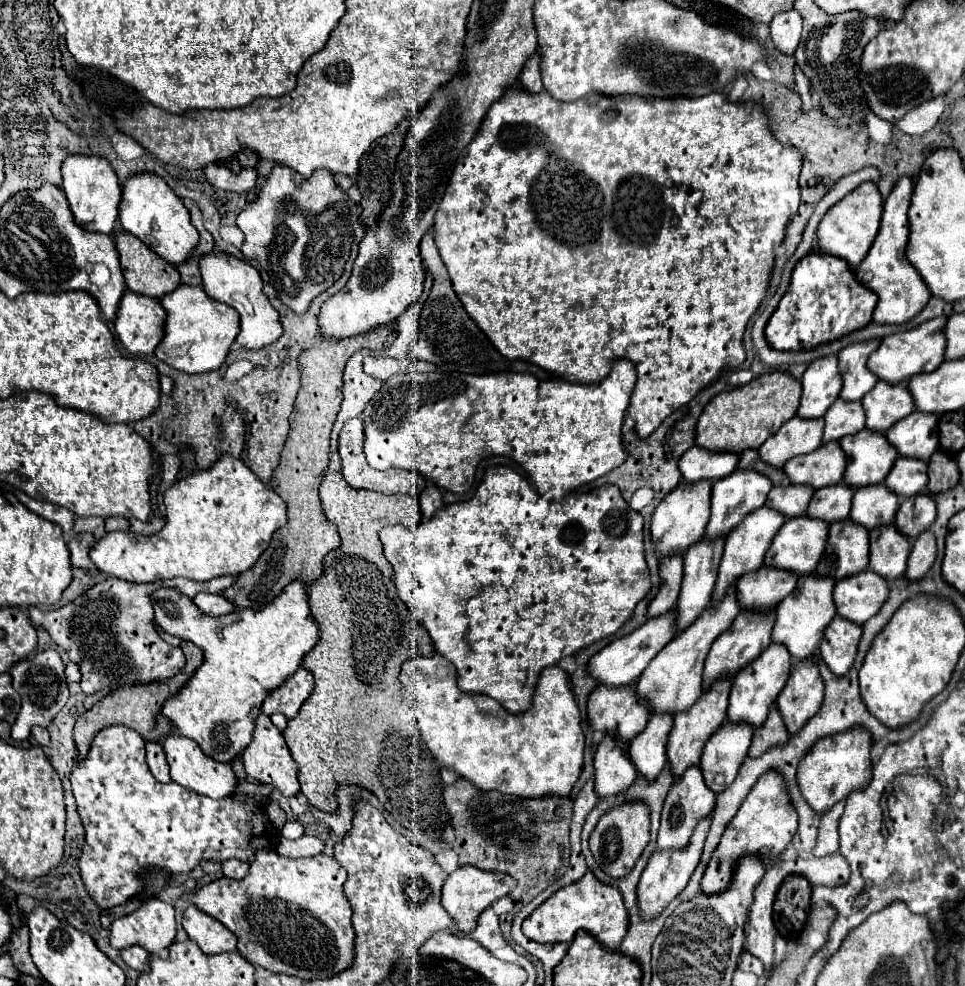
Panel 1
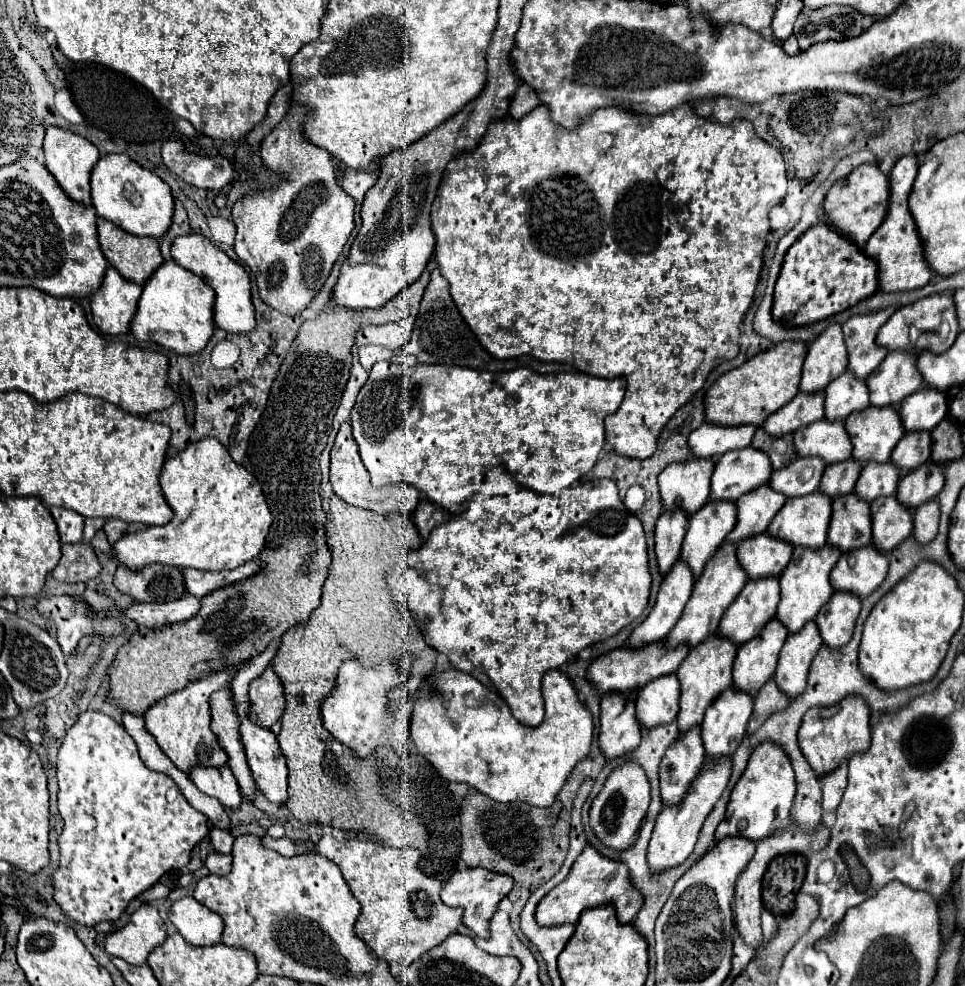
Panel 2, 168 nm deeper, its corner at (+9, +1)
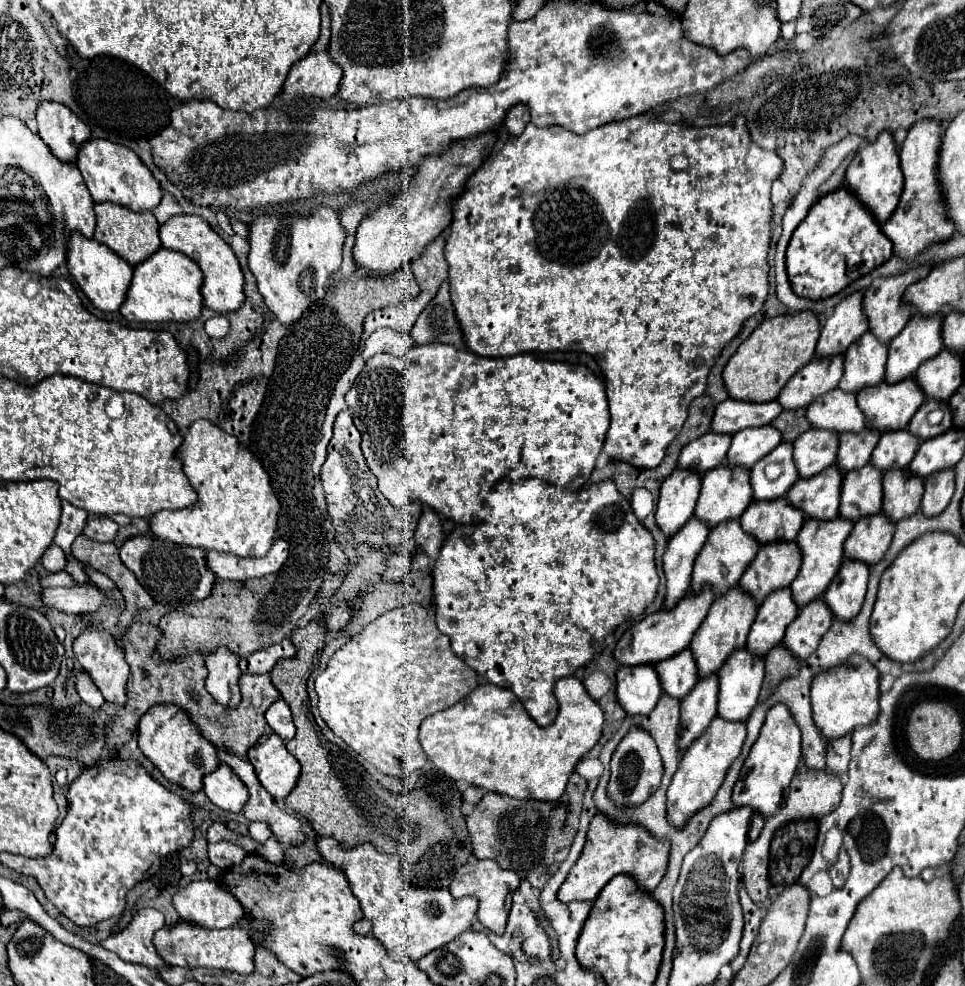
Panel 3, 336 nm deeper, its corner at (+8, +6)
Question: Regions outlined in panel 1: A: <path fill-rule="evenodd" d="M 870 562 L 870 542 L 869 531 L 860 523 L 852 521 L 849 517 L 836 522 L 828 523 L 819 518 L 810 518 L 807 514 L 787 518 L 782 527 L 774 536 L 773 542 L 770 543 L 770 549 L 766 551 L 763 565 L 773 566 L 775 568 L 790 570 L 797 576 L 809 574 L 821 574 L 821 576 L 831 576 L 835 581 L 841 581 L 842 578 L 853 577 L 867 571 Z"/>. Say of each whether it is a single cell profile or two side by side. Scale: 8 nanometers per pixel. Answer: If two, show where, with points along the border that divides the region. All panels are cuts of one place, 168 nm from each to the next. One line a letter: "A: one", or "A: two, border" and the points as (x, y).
A: two, border (829, 523), (826, 545), (813, 571)

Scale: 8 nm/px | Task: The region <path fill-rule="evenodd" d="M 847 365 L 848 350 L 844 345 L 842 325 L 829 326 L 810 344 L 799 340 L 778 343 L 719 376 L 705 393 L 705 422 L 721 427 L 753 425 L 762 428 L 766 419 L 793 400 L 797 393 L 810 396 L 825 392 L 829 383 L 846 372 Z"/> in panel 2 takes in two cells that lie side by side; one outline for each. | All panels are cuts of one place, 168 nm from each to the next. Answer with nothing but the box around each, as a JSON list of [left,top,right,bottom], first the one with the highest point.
[[799,325,847,396],[705,341,808,428]]

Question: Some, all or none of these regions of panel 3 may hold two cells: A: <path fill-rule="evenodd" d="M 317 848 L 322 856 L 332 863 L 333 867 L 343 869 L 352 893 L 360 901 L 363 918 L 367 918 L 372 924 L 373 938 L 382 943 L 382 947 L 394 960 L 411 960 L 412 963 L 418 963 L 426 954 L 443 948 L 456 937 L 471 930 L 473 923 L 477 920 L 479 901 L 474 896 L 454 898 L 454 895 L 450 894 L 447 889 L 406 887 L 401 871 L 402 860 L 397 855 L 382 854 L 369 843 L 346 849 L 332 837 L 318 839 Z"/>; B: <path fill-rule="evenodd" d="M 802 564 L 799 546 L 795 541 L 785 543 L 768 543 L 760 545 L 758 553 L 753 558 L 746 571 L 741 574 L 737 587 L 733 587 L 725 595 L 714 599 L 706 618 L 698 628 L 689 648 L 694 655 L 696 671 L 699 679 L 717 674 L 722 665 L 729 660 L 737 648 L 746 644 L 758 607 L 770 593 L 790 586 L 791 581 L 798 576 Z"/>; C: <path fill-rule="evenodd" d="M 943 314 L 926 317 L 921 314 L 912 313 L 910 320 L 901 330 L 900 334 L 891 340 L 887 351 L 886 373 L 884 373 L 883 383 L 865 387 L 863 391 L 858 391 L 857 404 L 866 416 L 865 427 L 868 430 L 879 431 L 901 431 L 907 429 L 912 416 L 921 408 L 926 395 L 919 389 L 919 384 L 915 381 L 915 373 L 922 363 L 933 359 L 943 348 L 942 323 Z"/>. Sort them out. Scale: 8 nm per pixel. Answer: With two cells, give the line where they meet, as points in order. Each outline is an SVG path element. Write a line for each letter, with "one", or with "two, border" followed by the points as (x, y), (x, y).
A: one
B: two, border (738, 586), (749, 595), (758, 605)
C: two, border (914, 376), (910, 375), (899, 382), (884, 382)

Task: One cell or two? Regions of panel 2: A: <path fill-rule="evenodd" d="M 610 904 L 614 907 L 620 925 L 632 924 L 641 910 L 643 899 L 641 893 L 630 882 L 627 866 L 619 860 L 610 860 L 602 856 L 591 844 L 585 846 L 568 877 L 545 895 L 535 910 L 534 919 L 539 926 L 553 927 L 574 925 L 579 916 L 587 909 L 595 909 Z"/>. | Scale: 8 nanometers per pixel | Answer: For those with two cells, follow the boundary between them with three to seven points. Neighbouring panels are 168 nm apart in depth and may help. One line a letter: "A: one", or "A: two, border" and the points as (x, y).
A: one

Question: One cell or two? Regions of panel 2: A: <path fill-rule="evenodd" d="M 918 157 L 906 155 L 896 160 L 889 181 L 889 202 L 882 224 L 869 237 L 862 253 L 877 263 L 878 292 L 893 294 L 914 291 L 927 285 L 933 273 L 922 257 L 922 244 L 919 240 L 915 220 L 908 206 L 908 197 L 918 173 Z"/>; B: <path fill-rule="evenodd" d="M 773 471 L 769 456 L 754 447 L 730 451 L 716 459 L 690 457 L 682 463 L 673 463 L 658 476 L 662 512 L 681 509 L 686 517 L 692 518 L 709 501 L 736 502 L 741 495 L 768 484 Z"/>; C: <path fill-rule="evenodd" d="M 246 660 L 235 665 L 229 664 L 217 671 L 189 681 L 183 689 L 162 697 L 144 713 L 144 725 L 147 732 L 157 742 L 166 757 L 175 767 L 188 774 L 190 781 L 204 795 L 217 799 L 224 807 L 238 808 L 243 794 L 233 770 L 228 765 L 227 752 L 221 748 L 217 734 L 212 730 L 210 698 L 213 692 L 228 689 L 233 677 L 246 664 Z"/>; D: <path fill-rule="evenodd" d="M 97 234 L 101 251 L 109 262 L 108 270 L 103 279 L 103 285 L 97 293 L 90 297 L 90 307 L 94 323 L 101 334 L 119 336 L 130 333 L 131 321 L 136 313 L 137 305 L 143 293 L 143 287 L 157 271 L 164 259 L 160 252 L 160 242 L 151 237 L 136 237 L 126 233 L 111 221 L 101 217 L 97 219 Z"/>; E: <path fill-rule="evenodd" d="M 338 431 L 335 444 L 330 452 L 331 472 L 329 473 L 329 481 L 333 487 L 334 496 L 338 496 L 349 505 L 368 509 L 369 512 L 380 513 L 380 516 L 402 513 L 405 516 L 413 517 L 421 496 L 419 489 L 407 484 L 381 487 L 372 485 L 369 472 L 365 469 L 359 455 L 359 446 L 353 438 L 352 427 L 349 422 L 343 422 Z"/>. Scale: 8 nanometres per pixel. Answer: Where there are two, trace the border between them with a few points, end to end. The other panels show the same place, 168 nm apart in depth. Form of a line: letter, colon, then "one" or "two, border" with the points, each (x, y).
A: one
B: two, border (715, 459), (709, 482), (709, 500)
C: two, border (227, 764), (225, 763), (221, 766), (193, 766), (188, 773)
D: two, border (110, 267), (112, 266), (125, 279), (141, 286)
E: one

